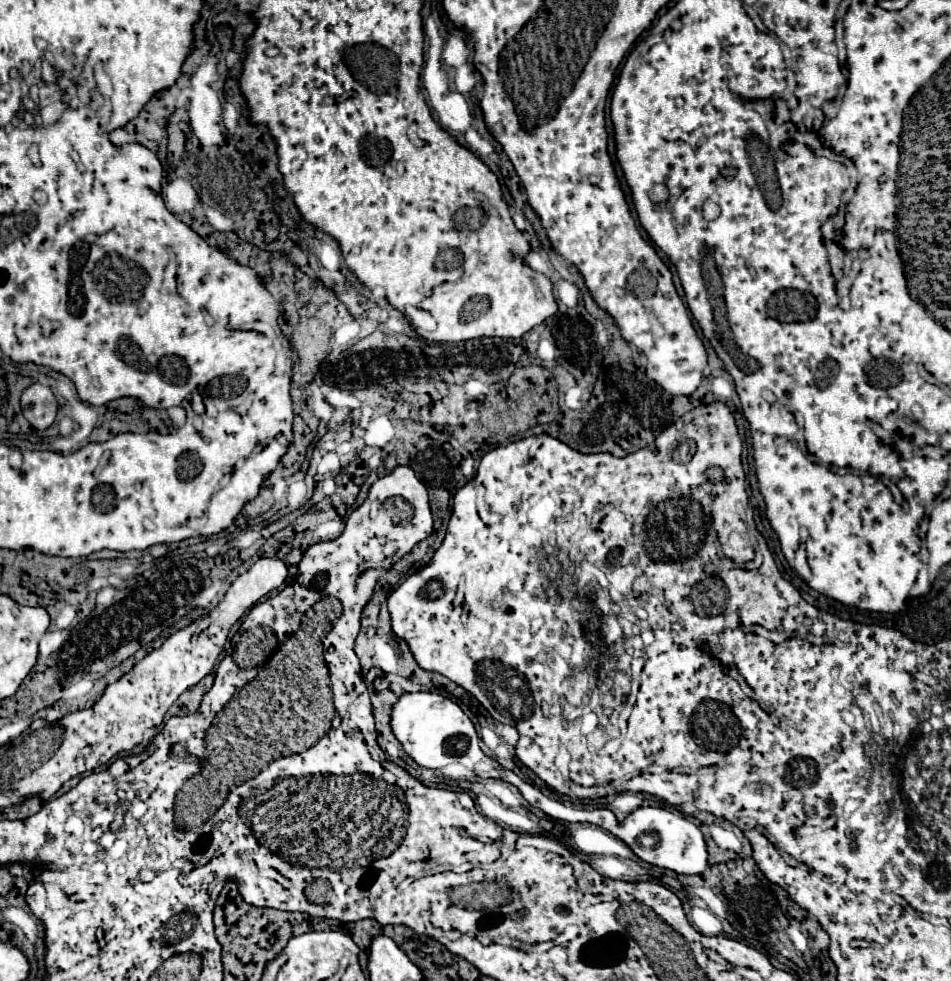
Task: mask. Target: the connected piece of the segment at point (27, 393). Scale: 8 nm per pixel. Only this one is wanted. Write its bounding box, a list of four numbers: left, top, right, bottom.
[20,384,58,430]

